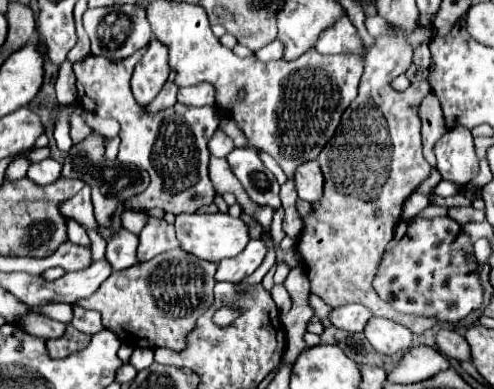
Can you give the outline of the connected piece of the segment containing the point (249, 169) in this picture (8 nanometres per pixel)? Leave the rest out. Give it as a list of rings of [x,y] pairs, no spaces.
[[[236,148],[226,158],[234,176],[242,182],[246,194],[256,204],[272,206],[274,210],[280,208],[278,198],[278,182],[272,176],[272,172],[262,164],[258,152],[254,148]]]

